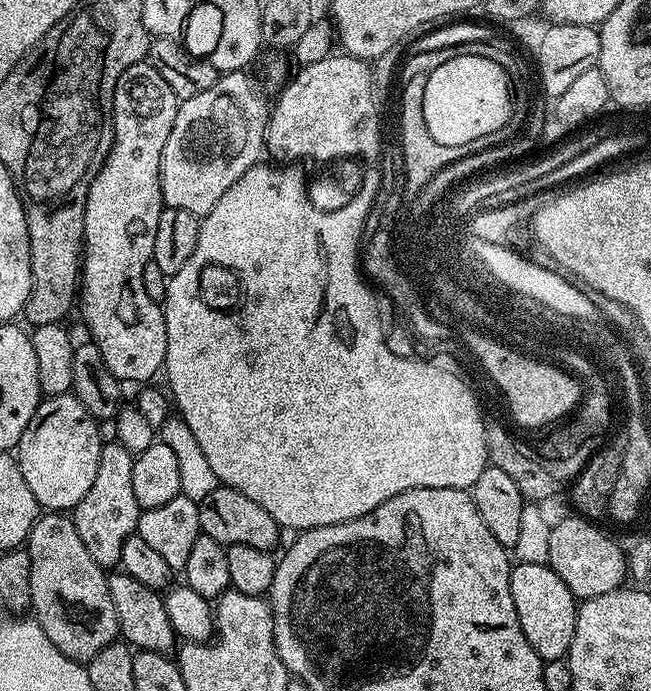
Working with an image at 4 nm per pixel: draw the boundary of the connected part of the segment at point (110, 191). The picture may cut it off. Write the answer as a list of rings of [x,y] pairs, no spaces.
[[[141,62],[130,66],[118,78],[118,86],[114,90],[112,98],[112,107],[110,109],[110,136],[112,132],[112,149],[108,152],[108,157],[104,160],[104,165],[96,172],[96,177],[92,180],[88,192],[84,196],[84,255],[82,257],[82,275],[80,278],[80,287],[78,289],[78,312],[80,308],[79,319],[89,328],[92,335],[92,343],[98,346],[99,353],[102,354],[107,369],[110,370],[117,380],[126,383],[138,382],[144,384],[151,381],[156,372],[160,372],[164,365],[166,354],[166,318],[164,309],[157,301],[146,294],[144,285],[144,271],[146,266],[152,263],[154,254],[154,234],[158,234],[158,218],[165,210],[164,195],[160,185],[160,167],[162,166],[162,152],[166,146],[166,138],[170,138],[170,130],[174,126],[174,118],[178,107],[178,93],[172,85],[162,78],[162,74],[150,62]]]

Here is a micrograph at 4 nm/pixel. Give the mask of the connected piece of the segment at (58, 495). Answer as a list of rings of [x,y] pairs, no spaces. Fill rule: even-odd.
[[[71,392],[41,399],[34,410],[34,418],[30,418],[30,426],[22,430],[22,438],[16,443],[14,455],[16,465],[22,470],[22,478],[26,478],[26,486],[30,486],[30,494],[34,494],[36,503],[49,513],[67,513],[76,507],[82,498],[86,498],[86,490],[94,486],[94,474],[98,474],[98,458],[100,457],[101,425],[78,402]]]

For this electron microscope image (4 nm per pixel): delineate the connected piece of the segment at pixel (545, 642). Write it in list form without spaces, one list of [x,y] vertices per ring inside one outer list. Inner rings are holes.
[[[517,563],[510,574],[510,594],[514,598],[514,610],[518,610],[518,622],[522,622],[522,634],[526,634],[526,642],[534,646],[541,660],[563,660],[570,650],[570,642],[574,638],[576,625],[576,610],[578,601],[572,592],[558,578],[558,574],[547,564],[521,564]]]

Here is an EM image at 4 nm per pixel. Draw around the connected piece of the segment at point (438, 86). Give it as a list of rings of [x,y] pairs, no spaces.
[[[476,56],[453,58],[428,74],[422,110],[426,114],[430,138],[461,148],[464,143],[509,124],[514,116],[514,92],[507,74],[504,66]]]

